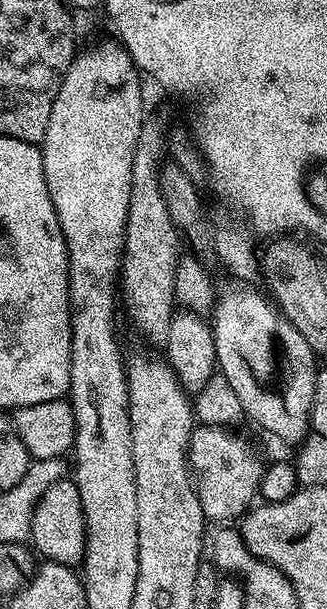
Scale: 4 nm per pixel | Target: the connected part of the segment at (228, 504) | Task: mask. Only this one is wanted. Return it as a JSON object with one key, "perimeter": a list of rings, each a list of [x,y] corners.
{"perimeter":[[[203,425],[193,426],[192,436],[190,437],[190,445],[188,446],[188,468],[192,470],[192,484],[196,487],[196,492],[198,493],[198,501],[202,505],[202,513],[204,514],[205,520],[211,521],[212,519],[216,525],[228,525],[228,523],[233,519],[233,521],[239,520],[241,516],[245,514],[257,502],[260,493],[260,479],[264,476],[264,467],[262,462],[260,463],[260,455],[256,451],[251,451],[246,444],[240,439],[235,439],[232,436],[233,432],[231,430],[222,427],[205,427]]]}

